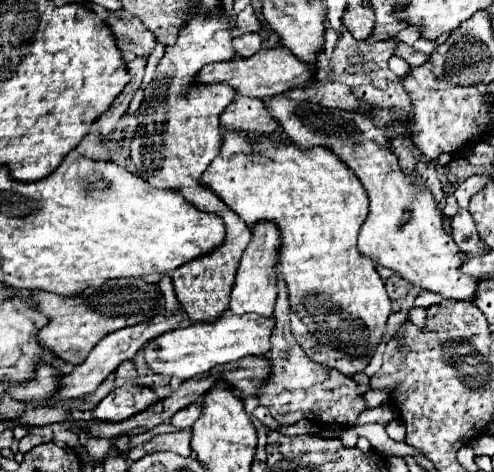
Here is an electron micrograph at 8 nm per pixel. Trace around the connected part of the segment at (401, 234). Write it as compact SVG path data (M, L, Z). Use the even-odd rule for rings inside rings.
M284 95L274 96L265 107L273 119L279 119L285 135L299 147L329 147L361 179L371 201L369 215L359 233L359 251L363 255L373 263L381 263L401 273L415 287L439 293L447 299L473 301L477 281L475 277L461 273L465 255L461 255L452 235L443 227L443 215L435 205L433 195L399 169L399 161L391 151L385 129L379 129L373 119L363 113L325 109L313 103L293 101ZM407 209L411 219L407 225L399 225Z

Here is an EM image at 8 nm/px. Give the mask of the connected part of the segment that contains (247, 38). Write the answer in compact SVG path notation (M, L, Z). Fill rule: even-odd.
M247 33L243 37L235 39L235 51L239 57L251 57L261 49L261 37L259 33Z

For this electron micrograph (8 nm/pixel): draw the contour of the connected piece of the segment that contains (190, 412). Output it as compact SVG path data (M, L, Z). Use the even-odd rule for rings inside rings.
M201 401L193 403L191 407L183 409L183 411L177 411L173 417L171 417L171 423L179 429L189 429L201 415Z

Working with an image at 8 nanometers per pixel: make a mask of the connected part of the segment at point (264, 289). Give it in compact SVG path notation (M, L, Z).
M257 221L253 227L253 239L247 245L241 263L239 263L239 271L237 271L237 279L235 279L235 287L231 293L231 305L229 311L235 315L243 315L243 313L259 313L259 315L273 315L273 307L275 307L275 299L277 299L277 263L279 263L279 249L281 249L281 233L279 227L273 221Z

